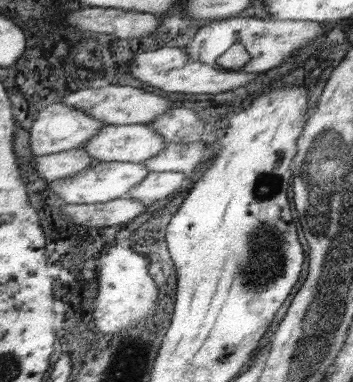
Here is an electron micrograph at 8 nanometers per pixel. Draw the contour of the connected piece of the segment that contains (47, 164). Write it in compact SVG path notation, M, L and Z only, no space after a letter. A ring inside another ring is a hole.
M83 147L34 158L34 168L46 182L71 177L94 163L97 161L90 158Z

